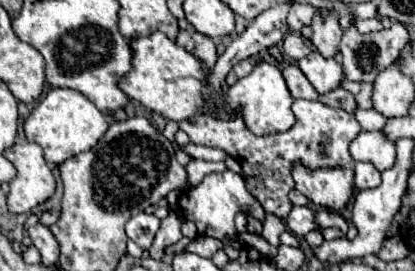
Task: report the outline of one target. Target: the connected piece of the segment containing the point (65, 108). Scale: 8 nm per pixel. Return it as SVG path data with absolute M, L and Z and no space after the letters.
M51 88L47 96L35 106L35 110L25 118L23 130L29 142L35 142L43 148L45 160L51 164L63 164L67 158L73 158L79 152L91 150L101 136L107 132L109 124L97 110L97 106L77 90Z

